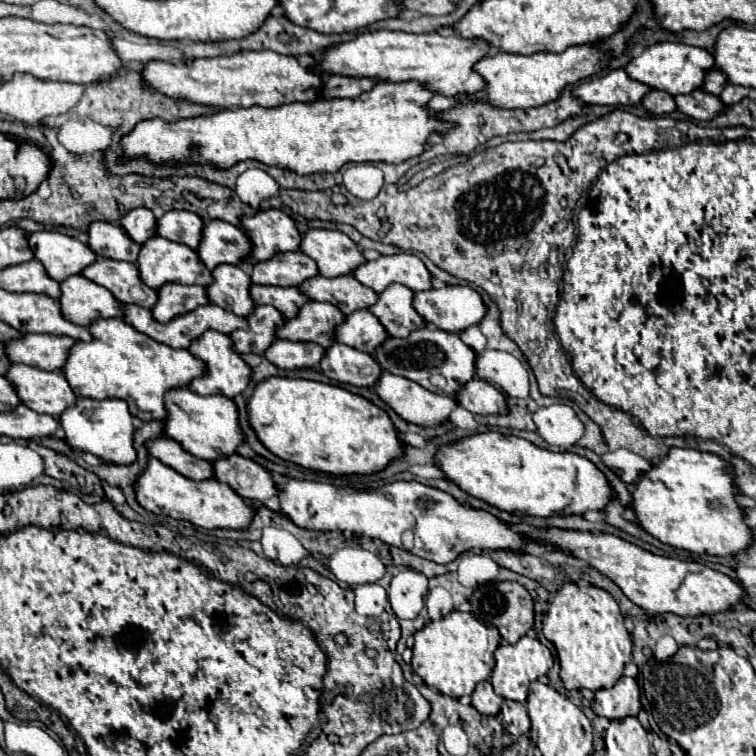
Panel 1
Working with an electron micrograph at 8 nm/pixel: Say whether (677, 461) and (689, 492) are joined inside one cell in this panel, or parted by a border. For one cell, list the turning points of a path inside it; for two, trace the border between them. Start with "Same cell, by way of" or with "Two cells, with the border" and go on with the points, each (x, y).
Same cell, by way of (684, 477)

